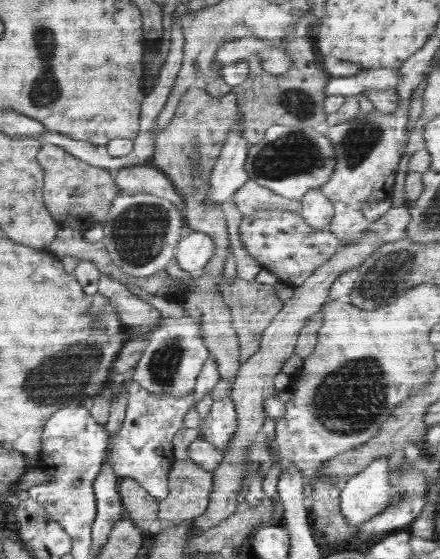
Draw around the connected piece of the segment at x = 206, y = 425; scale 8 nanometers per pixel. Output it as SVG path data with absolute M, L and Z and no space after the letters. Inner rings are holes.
M232 397L215 400L210 407L210 412L200 418L199 432L201 437L208 441L218 451L224 454L229 450L229 445L238 430L238 417Z

